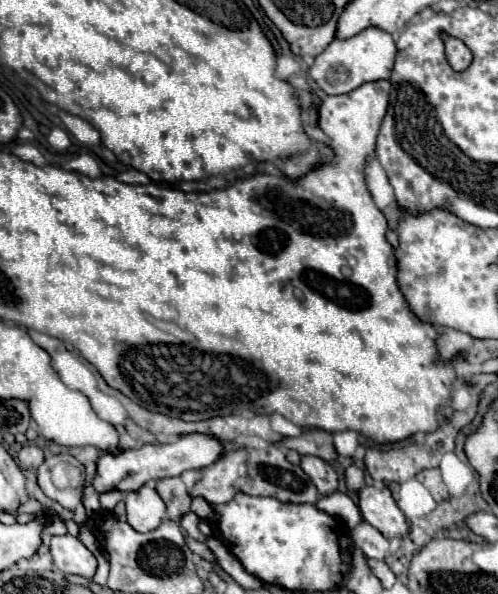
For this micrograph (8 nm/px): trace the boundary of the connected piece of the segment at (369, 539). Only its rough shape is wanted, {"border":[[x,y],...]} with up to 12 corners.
{"border":[[369,523],[351,529],[353,545],[369,559],[389,559],[389,539]]}

